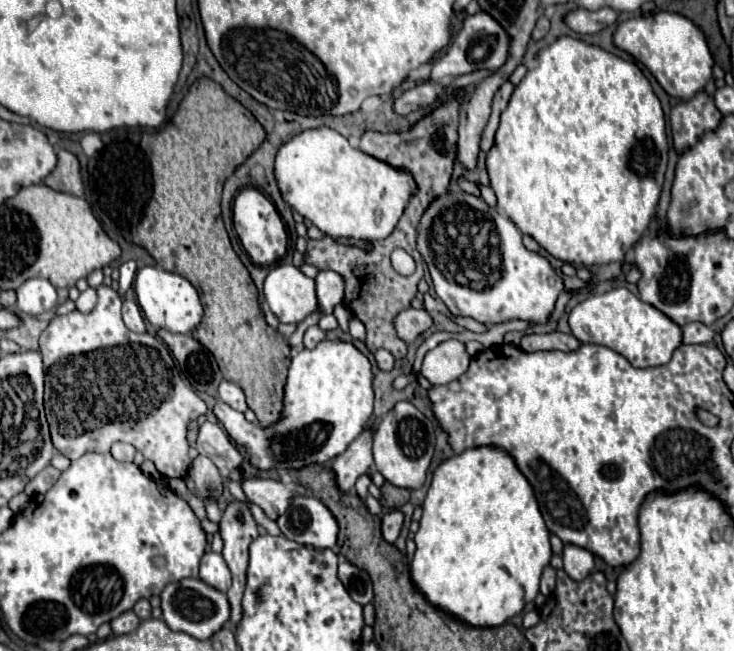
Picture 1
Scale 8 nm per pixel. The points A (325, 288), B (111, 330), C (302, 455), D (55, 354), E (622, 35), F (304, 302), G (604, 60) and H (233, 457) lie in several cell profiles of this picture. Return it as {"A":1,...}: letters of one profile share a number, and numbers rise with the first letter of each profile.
{"A":1,"B":2,"C":3,"D":2,"E":4,"F":5,"G":6,"H":7}

